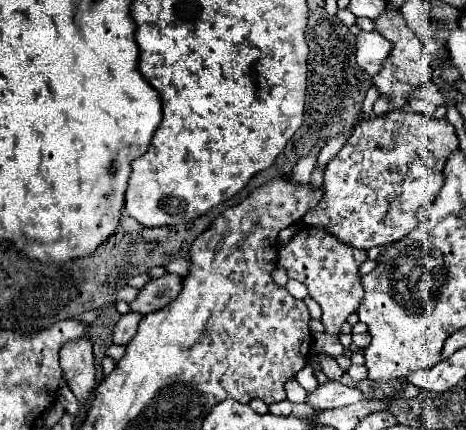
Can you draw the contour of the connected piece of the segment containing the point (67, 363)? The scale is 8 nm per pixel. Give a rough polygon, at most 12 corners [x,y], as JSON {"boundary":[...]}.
{"boundary":[[90,339],[66,343],[60,367],[70,391],[86,405],[94,389]]}

